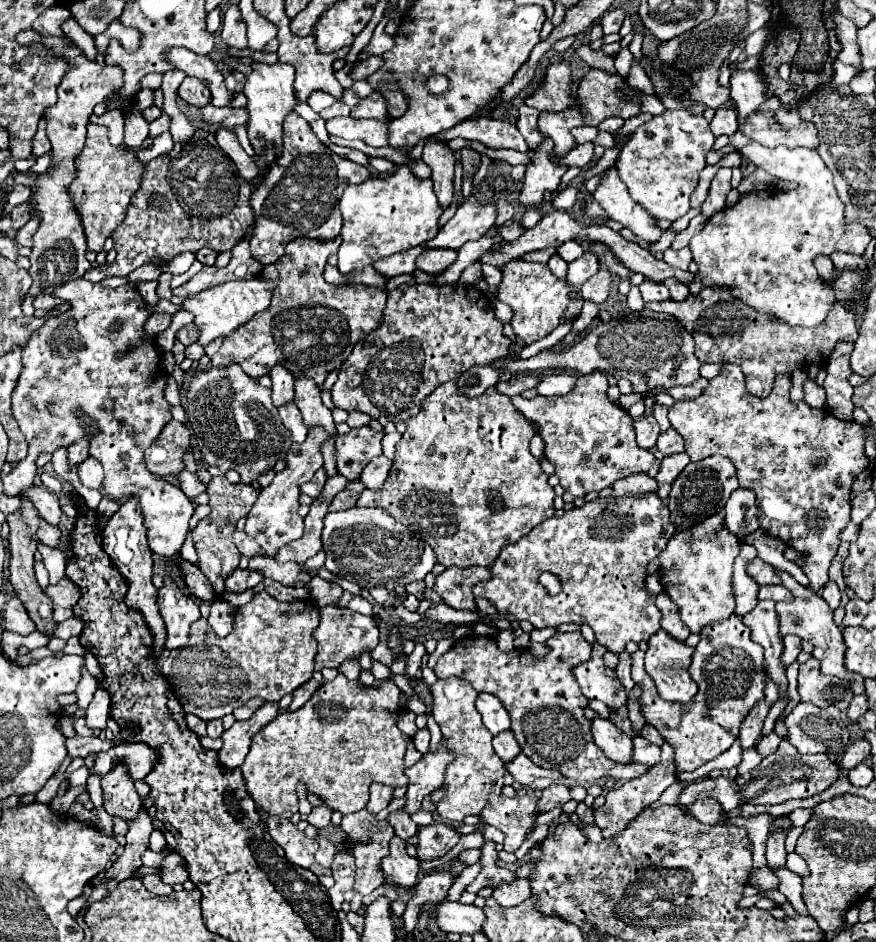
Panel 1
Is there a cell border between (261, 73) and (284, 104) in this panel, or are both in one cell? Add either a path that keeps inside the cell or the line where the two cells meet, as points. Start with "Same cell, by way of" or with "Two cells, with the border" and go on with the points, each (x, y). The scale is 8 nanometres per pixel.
Same cell, by way of (277, 87)

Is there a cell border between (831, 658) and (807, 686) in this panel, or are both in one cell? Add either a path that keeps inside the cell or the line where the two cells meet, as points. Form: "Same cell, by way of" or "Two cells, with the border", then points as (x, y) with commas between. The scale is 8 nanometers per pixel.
Two cells, with the border (813, 657), (821, 662), (821, 671), (825, 675), (837, 676), (842, 680), (847, 680), (850, 683), (853, 695)

